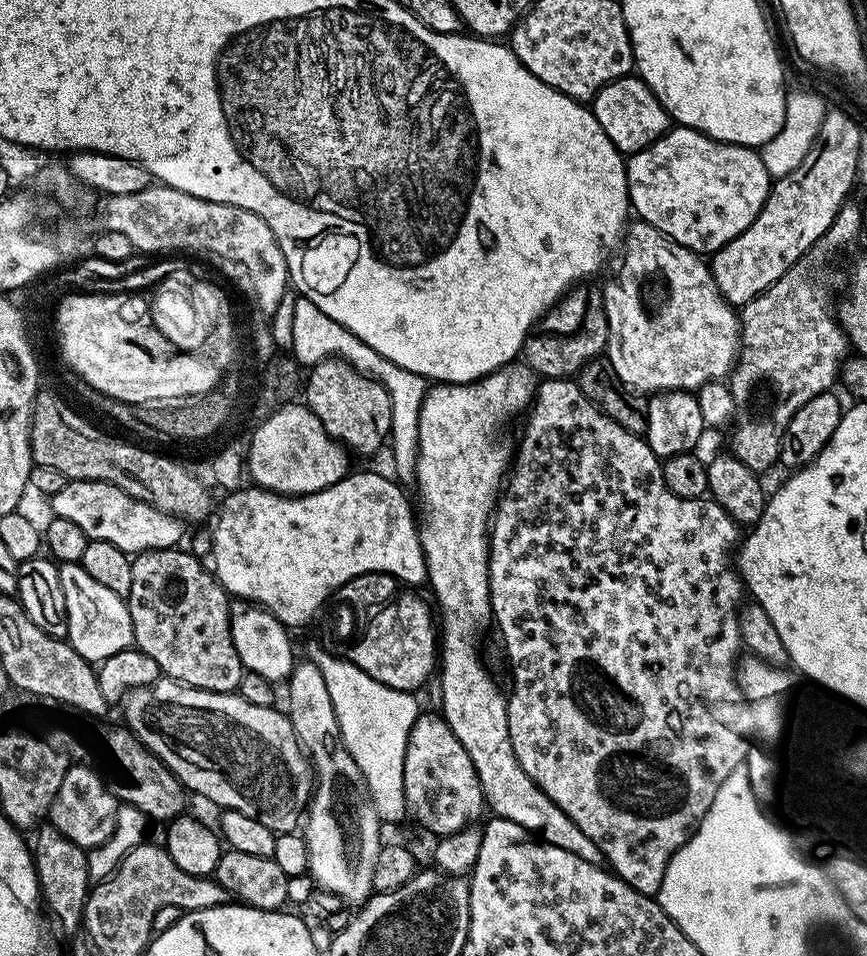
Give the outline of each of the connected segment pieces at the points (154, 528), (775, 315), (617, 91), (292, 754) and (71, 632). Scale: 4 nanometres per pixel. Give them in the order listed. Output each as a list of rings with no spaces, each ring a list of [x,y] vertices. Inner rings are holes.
[[[69,480],[66,486],[62,486],[62,490],[58,490],[58,494],[50,498],[50,504],[52,516],[61,516],[66,518],[66,522],[74,522],[74,526],[78,526],[78,530],[82,530],[82,534],[86,534],[89,540],[110,542],[118,546],[118,550],[129,554],[177,547],[186,528],[185,521],[101,480]]]
[[[808,263],[796,264],[786,274],[782,274],[778,282],[771,284],[738,312],[742,347],[730,373],[730,387],[736,407],[730,452],[757,474],[764,474],[767,468],[777,467],[780,443],[786,426],[790,426],[790,418],[794,418],[794,414],[798,414],[798,410],[806,406],[810,398],[829,391],[835,380],[837,383],[842,372],[842,361],[850,352],[848,335],[840,327],[833,309],[832,312],[828,309],[828,288],[820,277],[820,268]]]
[[[636,74],[626,75],[621,80],[611,80],[592,97],[590,107],[596,116],[598,126],[606,130],[606,138],[614,142],[621,154],[641,152],[659,136],[663,136],[670,127],[668,111],[664,109],[662,102],[658,102],[648,83]]]
[[[161,678],[154,681],[150,688],[136,688],[134,691],[128,693],[122,701],[123,708],[125,720],[123,720],[123,723],[126,725],[128,731],[135,734],[184,783],[185,789],[189,793],[195,794],[197,792],[198,795],[205,796],[210,803],[217,804],[217,809],[241,812],[248,815],[249,818],[258,818],[258,822],[262,822],[262,826],[266,826],[269,830],[277,834],[295,833],[301,827],[302,813],[309,803],[310,793],[314,788],[314,773],[304,747],[300,744],[300,739],[294,734],[294,726],[281,709],[279,712],[279,707],[273,706],[267,708],[266,706],[254,706],[254,702],[246,702],[246,698],[242,698],[238,694],[211,692],[210,690],[202,690],[201,688],[188,688],[184,684],[179,684],[177,680]]]
[[[60,564],[62,594],[66,598],[68,615],[67,641],[77,654],[89,662],[103,662],[124,648],[133,647],[132,619],[125,597],[94,582],[81,564]]]

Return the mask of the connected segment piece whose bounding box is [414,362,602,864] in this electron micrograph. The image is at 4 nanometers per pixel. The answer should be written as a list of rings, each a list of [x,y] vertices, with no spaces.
[[[513,362],[505,367],[497,370],[497,372],[489,372],[480,380],[473,380],[471,384],[445,384],[437,383],[435,386],[429,387],[428,392],[424,395],[424,402],[420,417],[418,418],[418,458],[416,459],[416,478],[414,481],[414,489],[420,495],[420,508],[418,512],[418,527],[420,529],[420,545],[424,551],[424,561],[428,567],[427,583],[432,584],[432,588],[436,591],[436,600],[441,604],[444,612],[448,617],[445,618],[444,624],[442,620],[442,647],[438,652],[438,680],[440,676],[440,704],[444,721],[450,726],[450,730],[454,730],[454,738],[458,738],[458,742],[462,742],[462,746],[466,746],[466,754],[470,754],[470,762],[474,762],[474,770],[478,774],[478,782],[484,791],[484,803],[490,809],[491,815],[501,820],[509,820],[510,822],[518,822],[518,826],[525,828],[529,834],[539,834],[544,843],[553,844],[562,850],[566,850],[570,854],[574,854],[578,858],[582,858],[591,864],[600,864],[602,857],[598,846],[590,838],[586,838],[586,834],[582,834],[582,830],[574,823],[571,818],[561,810],[551,798],[544,793],[535,782],[526,774],[526,770],[522,770],[522,766],[518,762],[518,758],[514,754],[514,746],[510,742],[510,722],[508,721],[508,701],[505,693],[500,693],[500,688],[496,685],[496,680],[490,673],[484,669],[484,664],[480,661],[480,631],[484,628],[484,623],[493,619],[492,603],[490,602],[490,594],[488,593],[488,533],[490,531],[490,521],[495,513],[498,503],[498,497],[502,492],[502,485],[505,483],[506,477],[510,471],[510,461],[513,459],[513,449],[508,449],[508,444],[499,436],[496,431],[503,424],[508,424],[516,415],[527,413],[530,405],[536,395],[538,387],[538,377],[527,364],[523,362]]]

